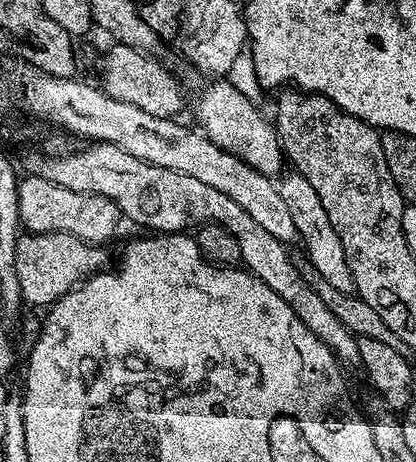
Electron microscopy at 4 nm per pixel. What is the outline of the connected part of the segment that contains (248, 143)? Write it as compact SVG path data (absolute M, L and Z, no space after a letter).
M227 80L212 82L215 83L199 98L198 125L202 133L212 138L222 150L228 150L248 162L257 172L268 176L278 175L284 169L282 166L285 166L285 155L274 125L268 119L266 122L259 115L258 108L237 87L230 86Z

